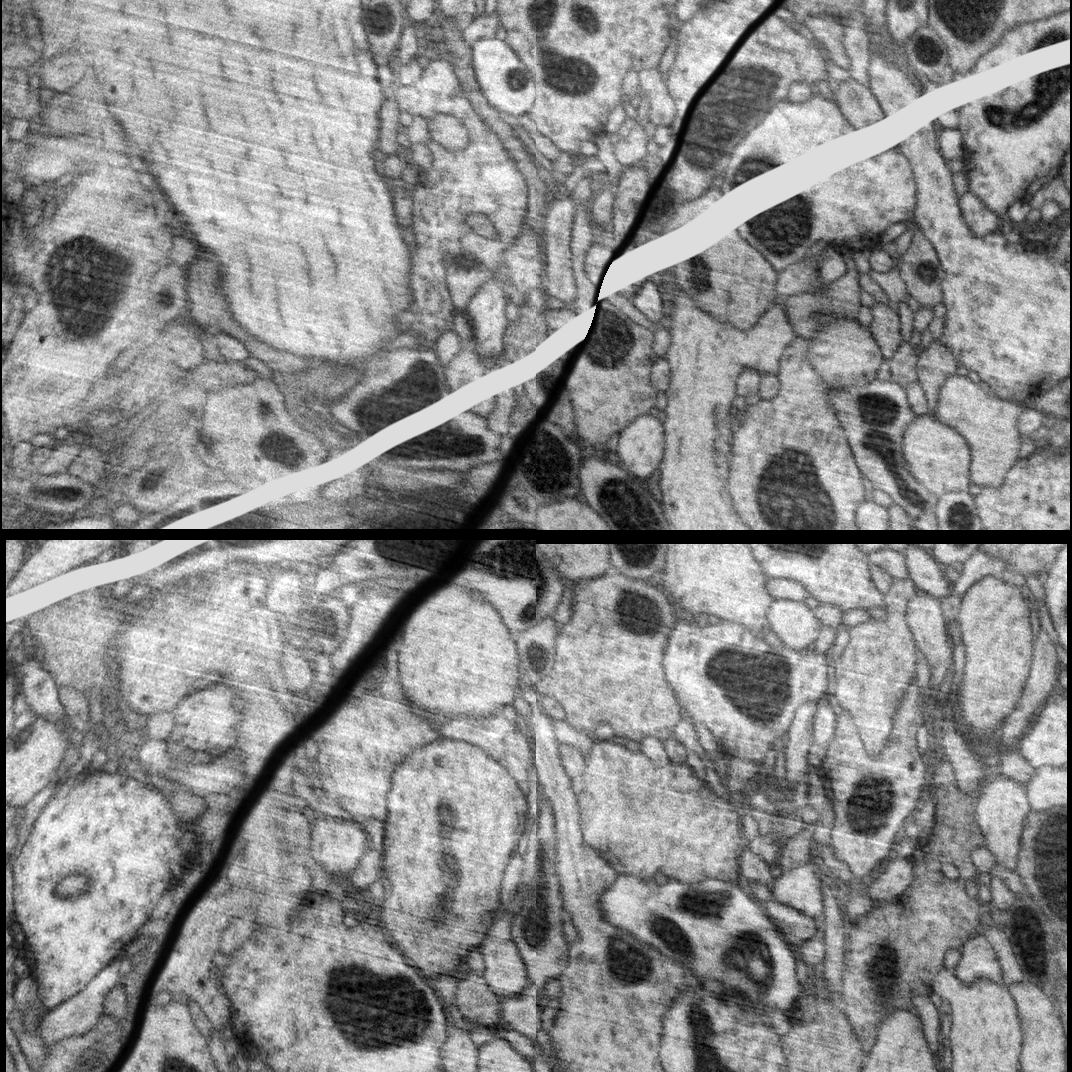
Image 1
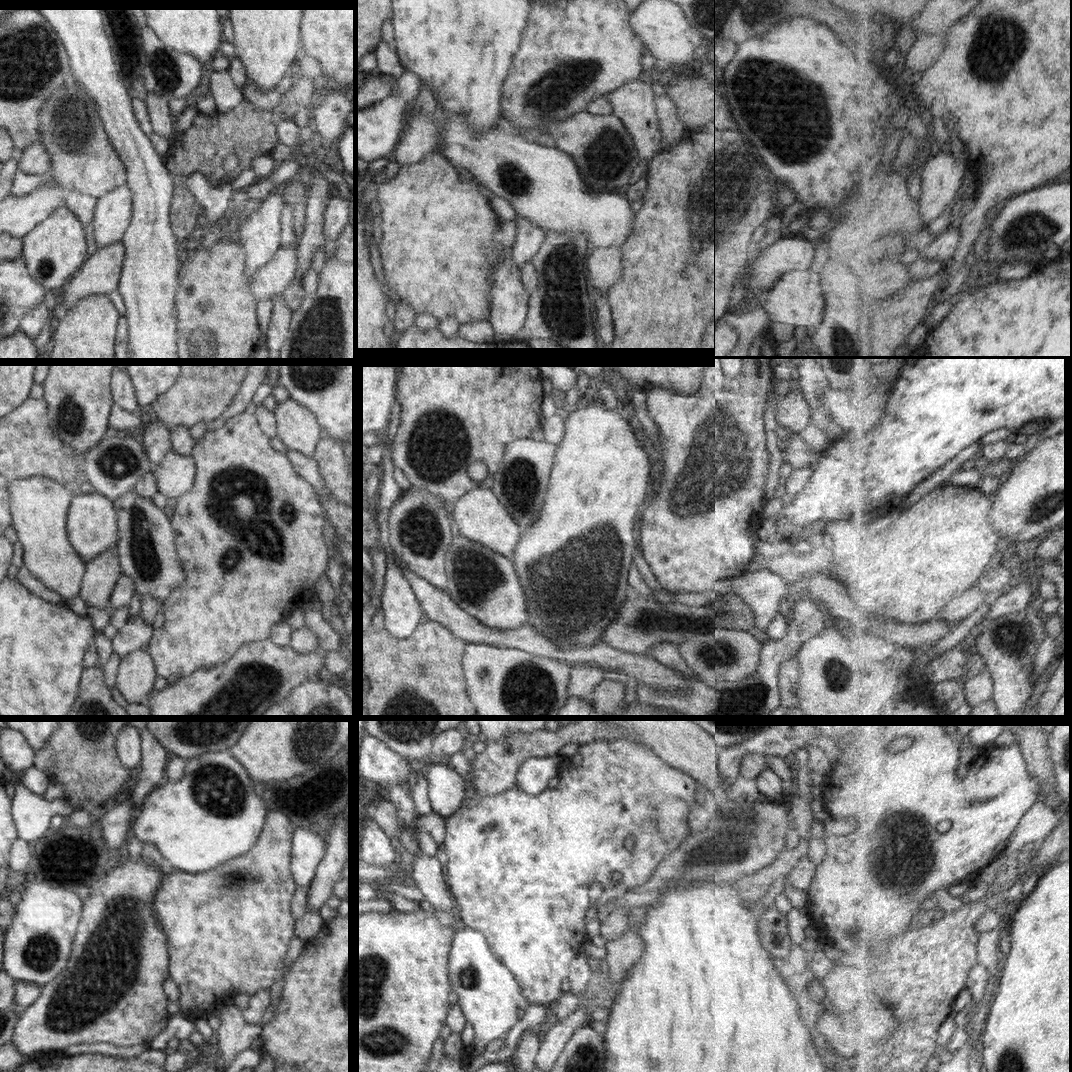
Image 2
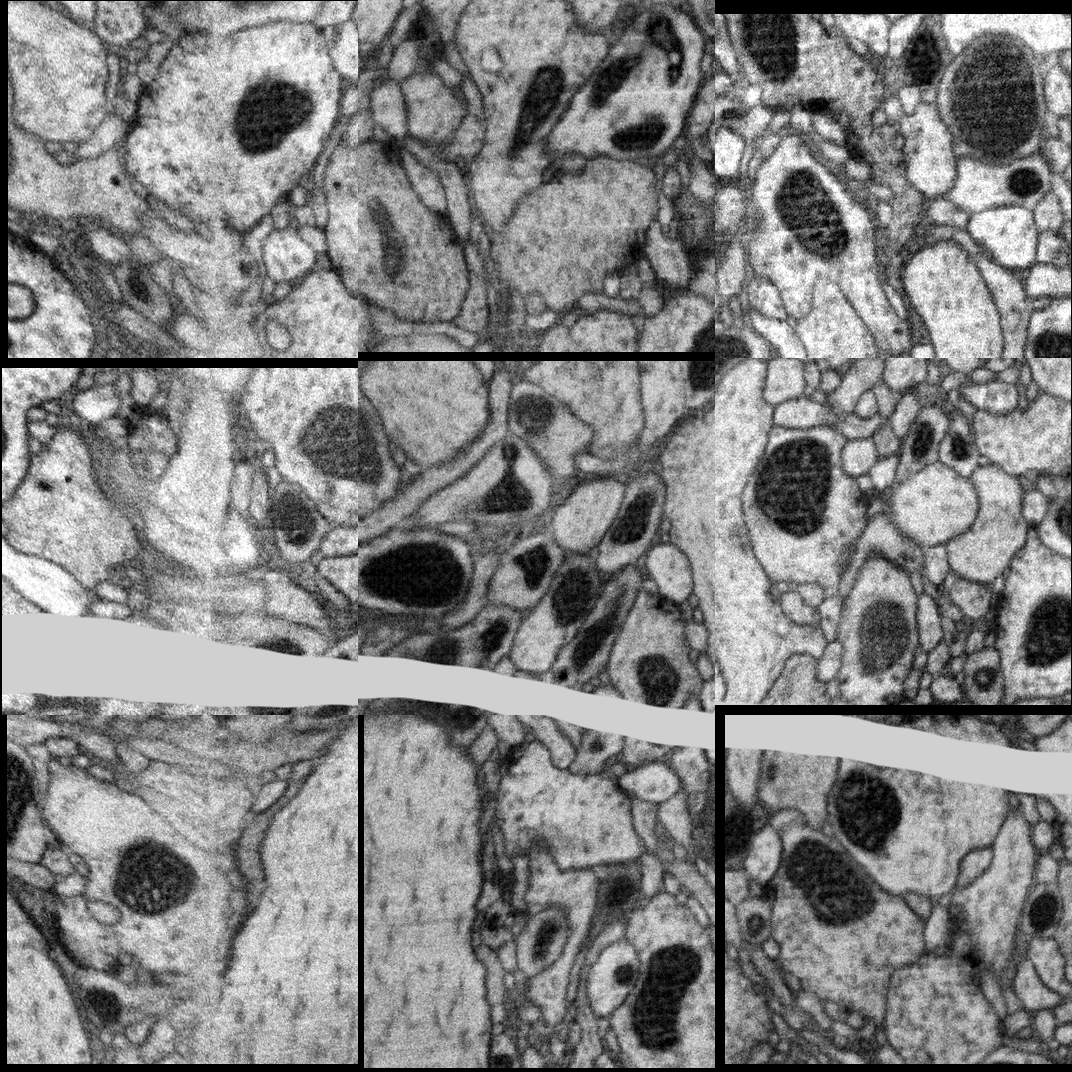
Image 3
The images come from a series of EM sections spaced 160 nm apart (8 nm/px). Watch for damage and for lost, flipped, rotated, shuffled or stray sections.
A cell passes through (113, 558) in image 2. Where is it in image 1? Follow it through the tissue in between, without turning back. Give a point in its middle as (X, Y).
(937, 361)

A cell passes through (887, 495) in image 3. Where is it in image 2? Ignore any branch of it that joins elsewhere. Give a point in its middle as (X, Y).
(91, 520)

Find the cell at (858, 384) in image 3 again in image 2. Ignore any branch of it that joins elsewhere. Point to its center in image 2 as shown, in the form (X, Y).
(248, 533)

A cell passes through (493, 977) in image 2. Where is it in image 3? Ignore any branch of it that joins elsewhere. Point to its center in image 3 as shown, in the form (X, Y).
(611, 980)

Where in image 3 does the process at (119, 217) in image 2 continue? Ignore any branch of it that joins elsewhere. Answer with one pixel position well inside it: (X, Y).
(932, 167)

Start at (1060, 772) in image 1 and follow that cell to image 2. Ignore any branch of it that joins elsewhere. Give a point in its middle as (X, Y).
(17, 215)

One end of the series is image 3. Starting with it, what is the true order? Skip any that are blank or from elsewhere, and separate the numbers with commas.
3, 1, 2

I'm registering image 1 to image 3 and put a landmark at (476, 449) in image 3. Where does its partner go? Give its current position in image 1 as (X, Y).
(478, 619)

